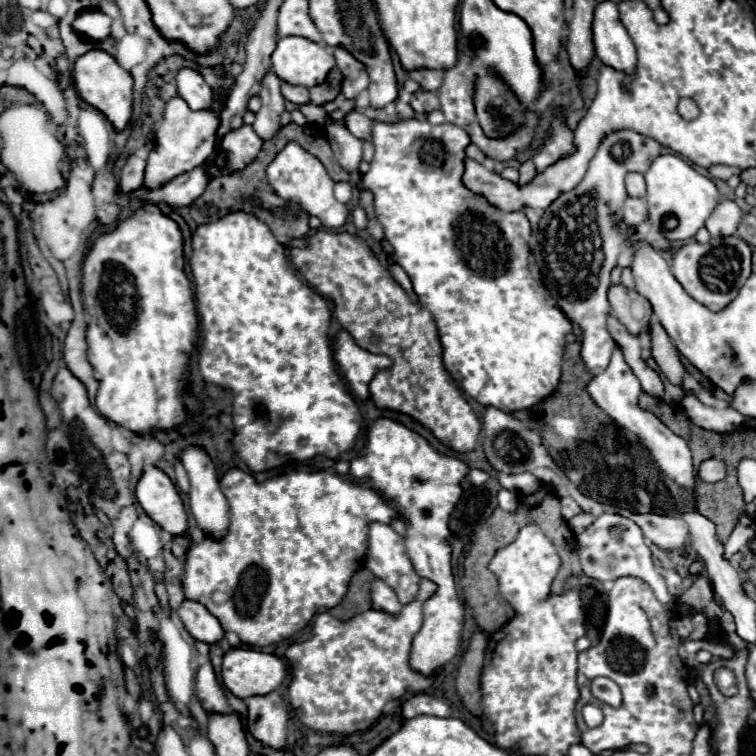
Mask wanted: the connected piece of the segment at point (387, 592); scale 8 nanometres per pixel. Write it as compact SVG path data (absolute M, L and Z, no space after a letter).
M380 579L372 581L372 607L376 611L384 611L390 615L398 615L402 609L402 603L398 601L396 593Z

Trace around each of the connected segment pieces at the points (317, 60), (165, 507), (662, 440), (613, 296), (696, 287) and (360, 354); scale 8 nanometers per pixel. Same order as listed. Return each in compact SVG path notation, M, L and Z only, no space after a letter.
M280 37L272 53L272 71L280 81L288 81L290 85L320 85L332 67L332 49L306 37Z
M152 467L140 477L136 485L136 499L146 515L166 533L174 537L186 533L188 517L182 499L162 469Z
M614 347L610 365L604 369L604 373L596 373L588 381L586 391L594 399L594 403L602 411L606 411L620 427L624 427L624 429L628 429L628 431L632 431L632 433L636 433L640 437L640 441L648 447L650 455L656 459L658 467L682 487L684 499L688 501L690 499L690 489L694 485L692 453L690 453L690 449L688 449L688 445L686 445L686 441L682 437L674 435L664 423L658 421L656 415L652 415L652 413L638 407L638 395L642 393L642 387L640 387L640 381L636 379L636 375L632 373L632 369L628 367L628 363L624 361L620 347Z
M618 283L618 285L610 285L608 301L618 321L632 335L646 333L650 329L652 307L640 293L636 293L634 289L624 289L624 285Z
M720 237L712 239L706 245L700 245L698 241L688 241L674 251L672 275L692 299L712 311L720 311L738 295L740 287L750 277L750 259L750 245L738 237Z
M342 329L334 341L334 357L338 367L348 381L356 399L368 399L368 383L380 371L392 365L392 359L386 355L374 355L360 349L354 339Z

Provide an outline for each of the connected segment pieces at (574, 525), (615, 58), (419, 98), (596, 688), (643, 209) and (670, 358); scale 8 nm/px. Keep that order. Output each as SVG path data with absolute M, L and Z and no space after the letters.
M580 513L580 515L572 517L572 519L568 521L568 525L570 525L570 529L578 535L578 533L582 533L584 529L588 529L588 525L592 525L592 521L594 521L592 515L588 515L588 513Z
M604 1L596 5L592 35L594 35L596 57L604 65L622 73L634 73L636 49L628 31L620 21L616 3Z
M416 91L414 95L412 95L412 101L410 101L410 105L412 105L412 109L416 111L416 113L430 113L430 111L434 111L434 109L440 109L440 101L438 101L438 97L436 97L436 93L430 93L430 91Z
M598 677L592 681L592 695L602 703L608 703L610 707L620 707L622 703L622 693L618 685L606 677Z
M628 197L626 203L624 203L624 221L626 221L626 225L636 227L636 225L640 225L640 223L646 221L646 219L648 219L646 201L644 201L644 199Z
M652 319L652 333L648 333L648 335L650 335L650 341L652 341L652 357L658 363L660 371L666 375L666 379L670 383L680 385L682 375L686 371L684 371L684 367L680 363L676 347L672 345L670 337L666 335L666 331L662 329L662 325L656 319Z

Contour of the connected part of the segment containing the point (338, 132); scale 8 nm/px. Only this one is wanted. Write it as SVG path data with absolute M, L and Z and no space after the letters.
M326 123L326 139L334 151L336 161L348 173L358 169L362 161L362 141L356 139L342 123Z

